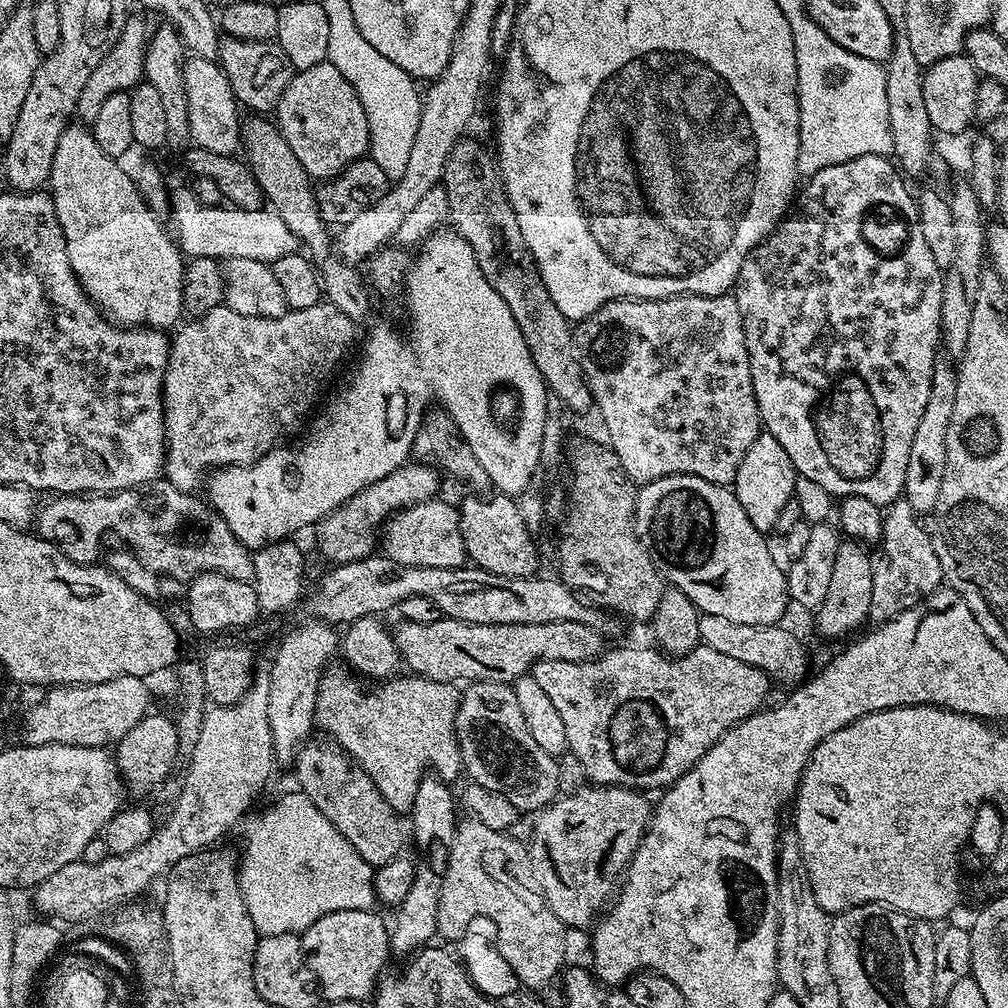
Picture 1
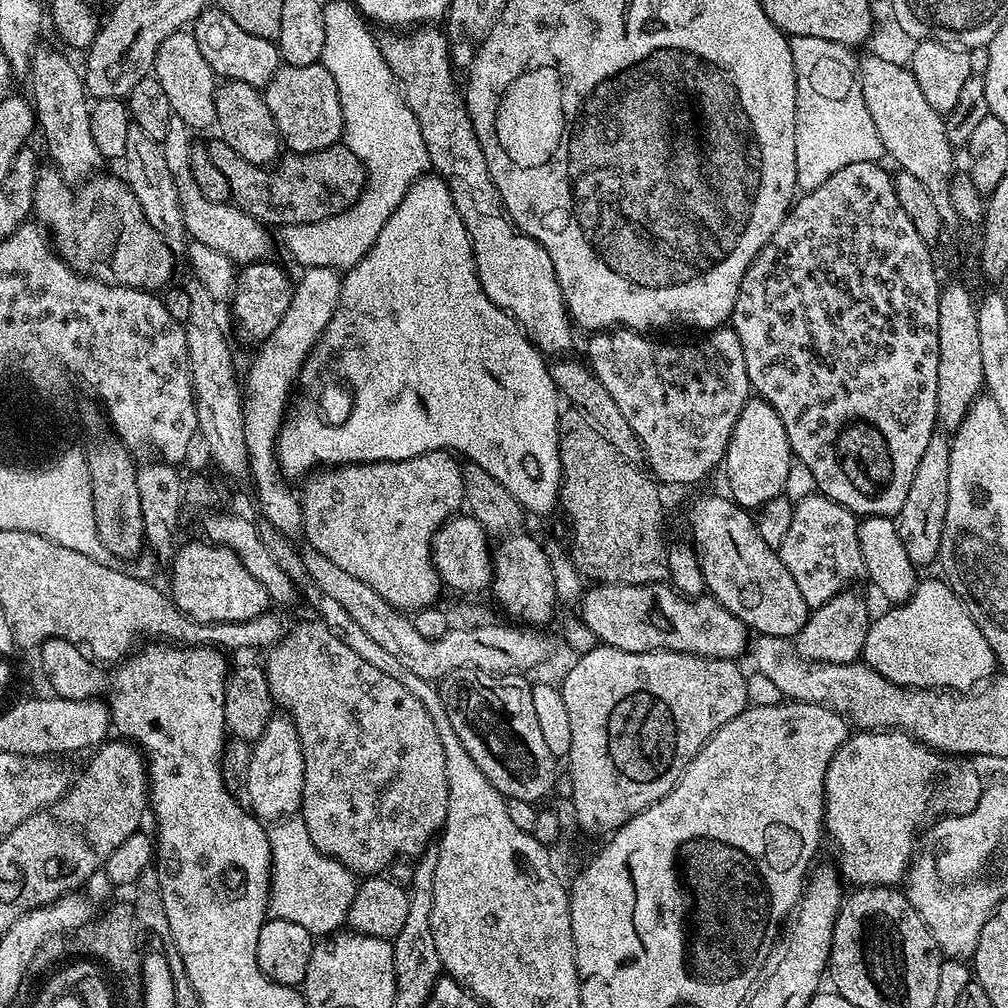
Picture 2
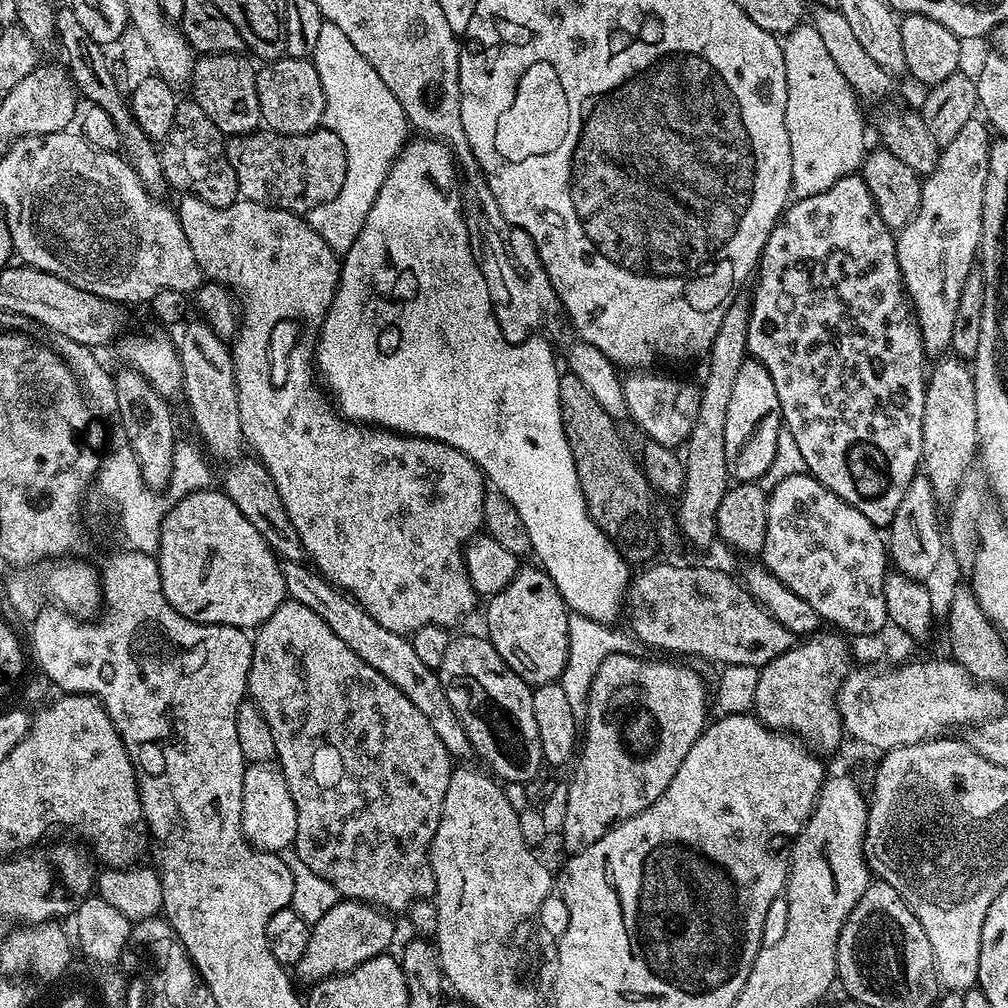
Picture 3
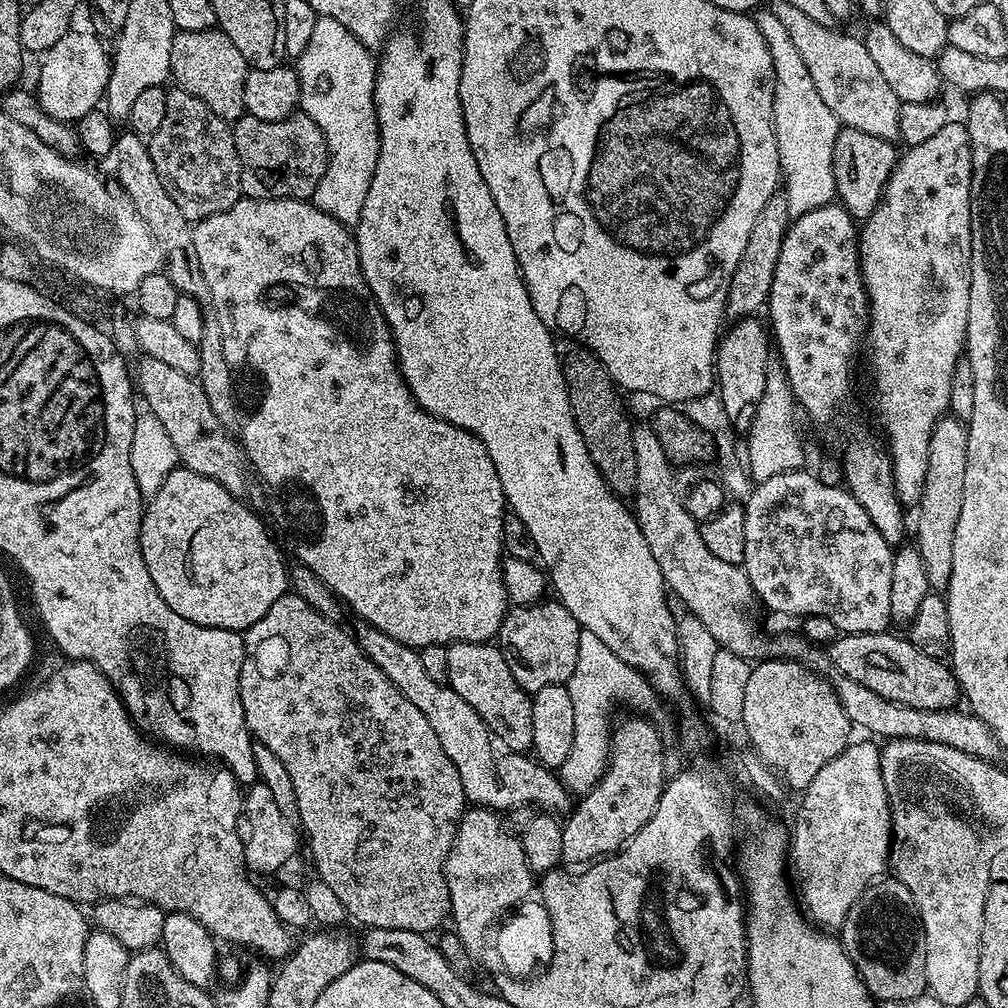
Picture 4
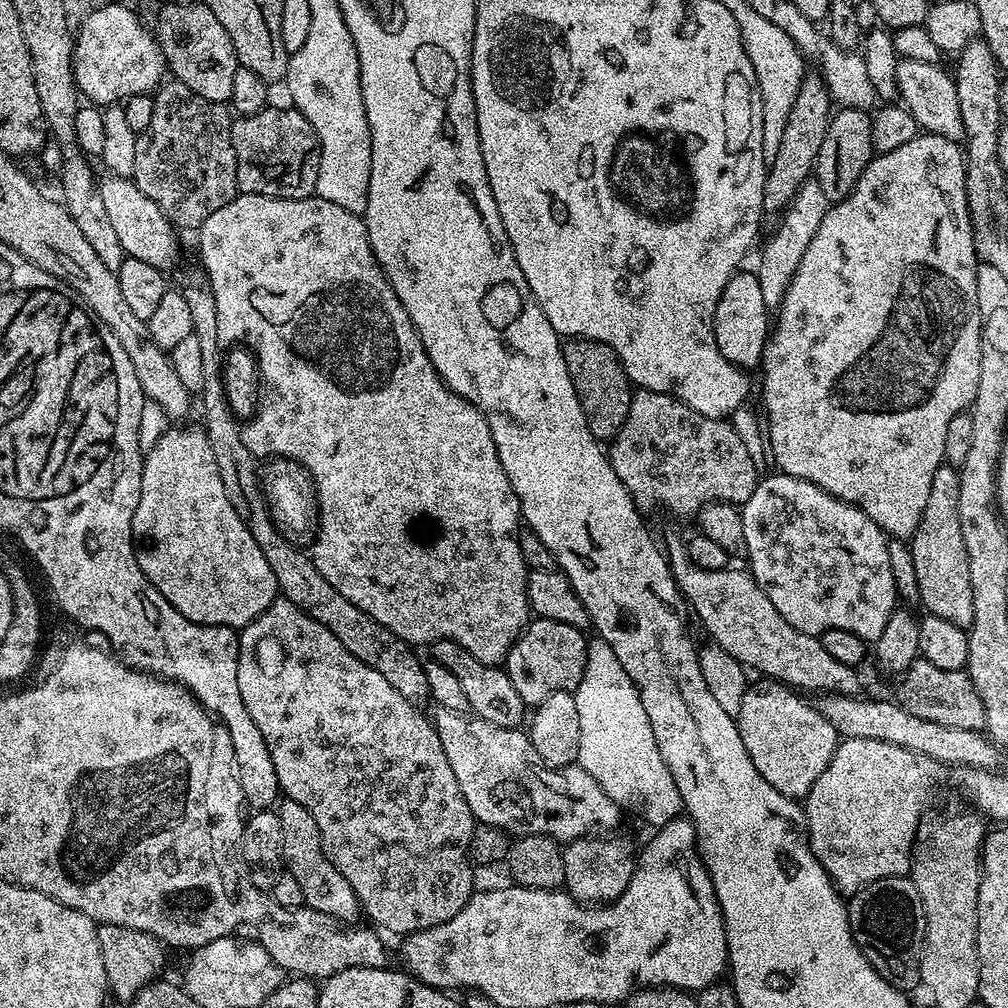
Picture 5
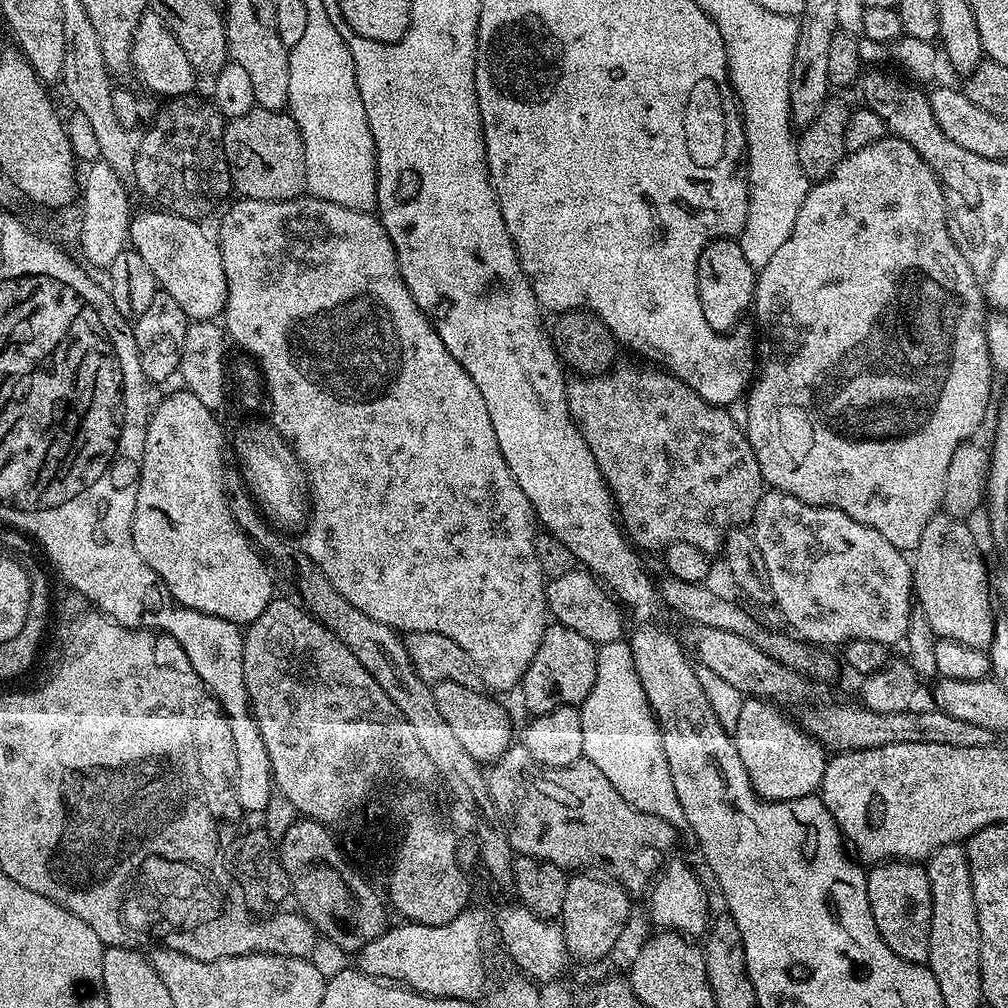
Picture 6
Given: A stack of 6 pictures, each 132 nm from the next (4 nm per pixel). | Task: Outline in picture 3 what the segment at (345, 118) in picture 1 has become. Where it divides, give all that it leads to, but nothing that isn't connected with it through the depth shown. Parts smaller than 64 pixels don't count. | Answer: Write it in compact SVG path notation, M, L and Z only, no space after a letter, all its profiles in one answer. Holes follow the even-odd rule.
M285 55L265 63L256 73L256 85L260 118L267 131L297 136L323 125L326 98L322 94L322 78L318 78L311 59Z

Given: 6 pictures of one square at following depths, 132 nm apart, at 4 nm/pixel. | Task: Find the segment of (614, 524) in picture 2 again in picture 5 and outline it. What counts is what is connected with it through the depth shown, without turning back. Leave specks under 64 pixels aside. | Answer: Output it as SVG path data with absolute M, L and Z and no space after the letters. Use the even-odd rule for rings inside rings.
M573 336L563 341L566 370L570 374L570 382L574 382L574 390L578 394L578 402L588 419L588 429L594 438L601 442L615 440L618 430L628 420L633 385L626 370L606 342L598 342L590 338Z

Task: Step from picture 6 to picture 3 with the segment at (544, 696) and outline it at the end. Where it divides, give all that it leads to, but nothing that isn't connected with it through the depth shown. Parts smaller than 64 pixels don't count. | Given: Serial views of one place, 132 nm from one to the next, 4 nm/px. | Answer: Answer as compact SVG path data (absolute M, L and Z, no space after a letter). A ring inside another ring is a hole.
M539 566L517 567L516 577L487 601L488 640L502 654L502 662L518 674L527 684L555 684L562 670L566 670L566 658L570 654L570 609L564 603L558 586Z

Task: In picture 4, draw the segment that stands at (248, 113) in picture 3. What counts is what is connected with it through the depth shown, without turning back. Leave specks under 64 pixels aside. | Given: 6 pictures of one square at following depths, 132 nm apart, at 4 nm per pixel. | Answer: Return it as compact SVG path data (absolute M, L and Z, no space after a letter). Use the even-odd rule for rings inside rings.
M216 28L177 31L170 50L170 66L171 79L179 88L194 94L194 98L202 98L202 102L206 102L206 106L210 106L218 118L235 122L245 115L242 90L250 69L242 54L238 54L238 46L234 46L234 42L230 42L224 32Z

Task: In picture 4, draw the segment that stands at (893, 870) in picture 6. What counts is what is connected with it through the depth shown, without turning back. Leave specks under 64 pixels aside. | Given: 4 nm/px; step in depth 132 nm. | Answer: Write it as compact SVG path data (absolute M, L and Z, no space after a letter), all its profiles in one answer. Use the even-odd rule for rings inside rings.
M881 878L873 882L867 890L850 906L844 925L838 930L838 939L844 946L844 953L852 960L852 965L860 975L860 981L868 987L868 992L877 1001L905 1000L925 995L926 982L926 942L924 928L920 925L920 913L912 900L910 890L894 878Z

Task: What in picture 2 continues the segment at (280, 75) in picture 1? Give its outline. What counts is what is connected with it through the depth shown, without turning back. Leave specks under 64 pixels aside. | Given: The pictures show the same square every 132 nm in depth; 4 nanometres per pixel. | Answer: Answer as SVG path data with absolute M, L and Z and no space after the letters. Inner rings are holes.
M213 6L207 8L203 14L194 21L190 31L198 42L198 50L216 73L224 80L238 80L261 90L268 87L270 78L282 66L280 50L276 40L258 38L258 34L246 34L230 14L226 14L223 7Z

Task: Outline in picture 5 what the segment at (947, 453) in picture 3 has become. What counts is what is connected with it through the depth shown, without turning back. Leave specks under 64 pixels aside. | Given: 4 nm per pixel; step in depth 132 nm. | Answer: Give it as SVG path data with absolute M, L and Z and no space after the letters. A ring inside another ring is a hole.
M941 466L934 470L930 498L926 498L926 510L922 510L910 547L923 611L967 630L974 618L974 592L970 590L970 562L966 558L966 542L962 542L962 522L958 522L959 489L960 473L955 467Z

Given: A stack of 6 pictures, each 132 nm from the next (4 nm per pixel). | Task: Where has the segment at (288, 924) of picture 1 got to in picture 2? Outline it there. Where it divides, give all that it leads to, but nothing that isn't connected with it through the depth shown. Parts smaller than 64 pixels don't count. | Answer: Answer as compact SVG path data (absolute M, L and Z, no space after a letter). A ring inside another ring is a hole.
M302 818L275 821L268 828L268 841L272 851L268 916L298 922L313 938L331 937L348 917L358 887L357 877L342 862L318 850Z

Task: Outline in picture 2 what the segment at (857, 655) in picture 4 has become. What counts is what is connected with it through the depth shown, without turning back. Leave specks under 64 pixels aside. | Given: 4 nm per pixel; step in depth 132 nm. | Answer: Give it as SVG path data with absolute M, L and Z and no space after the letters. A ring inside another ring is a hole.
M603 582L595 585L597 588L589 587L584 595L578 601L578 618L596 635L600 644L608 644L612 648L618 650L626 650L627 652L685 652L686 654L694 654L695 656L705 656L706 658L718 658L719 660L736 660L740 655L747 653L750 648L750 630L742 623L734 614L730 614L730 610L726 610L726 606L719 604L713 596L701 594L695 598L680 595L671 583L668 582L649 582L646 584L605 584Z

